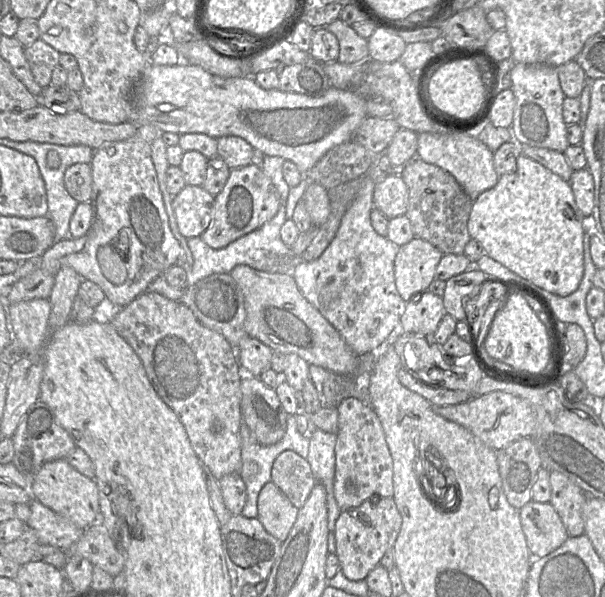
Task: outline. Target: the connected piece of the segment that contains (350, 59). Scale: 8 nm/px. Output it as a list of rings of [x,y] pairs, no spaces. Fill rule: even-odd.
[[[339,18],[325,28],[333,33],[339,42],[338,62],[351,64],[369,57],[368,39],[362,38]]]

